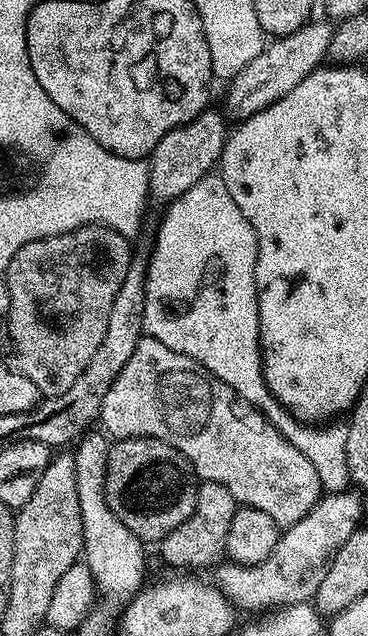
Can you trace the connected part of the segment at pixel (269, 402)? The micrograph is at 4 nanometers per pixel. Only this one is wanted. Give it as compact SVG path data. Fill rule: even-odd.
M219 173L206 175L190 192L167 203L164 219L156 230L156 251L146 262L146 302L144 308L144 334L166 344L174 352L192 358L203 366L213 378L219 378L235 390L241 400L260 411L281 438L298 448L314 464L321 487L328 492L349 489L348 461L346 460L347 425L305 424L288 413L268 390L264 379L264 360L260 349L260 321L256 299L256 233L242 216L242 208L234 204L230 188L226 188Z

